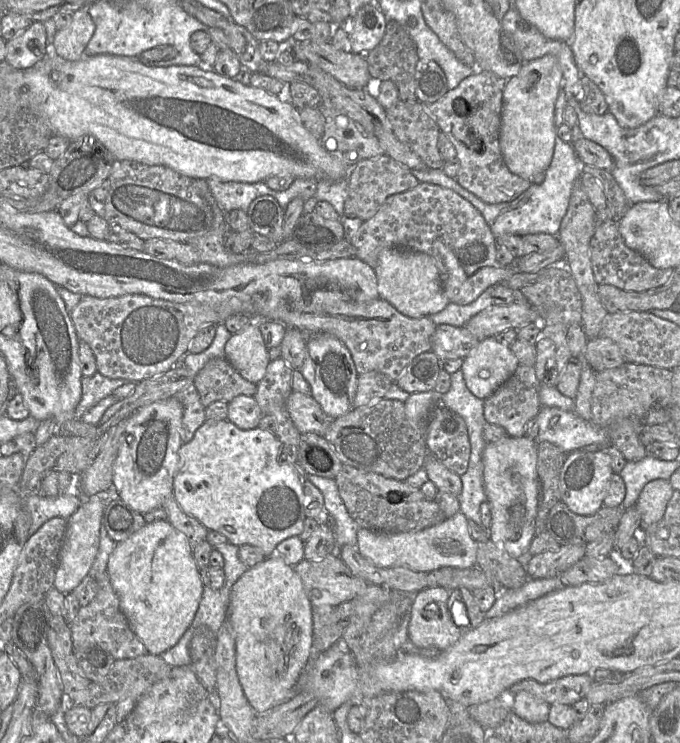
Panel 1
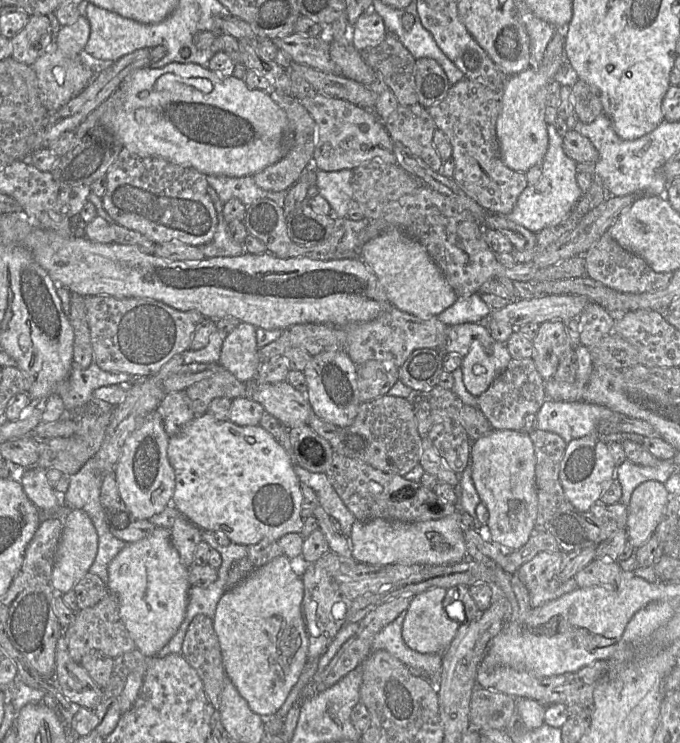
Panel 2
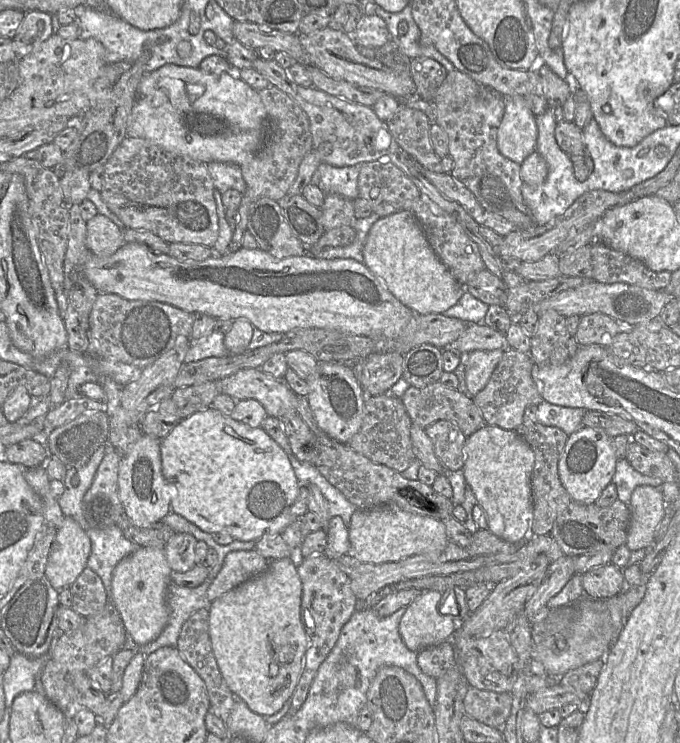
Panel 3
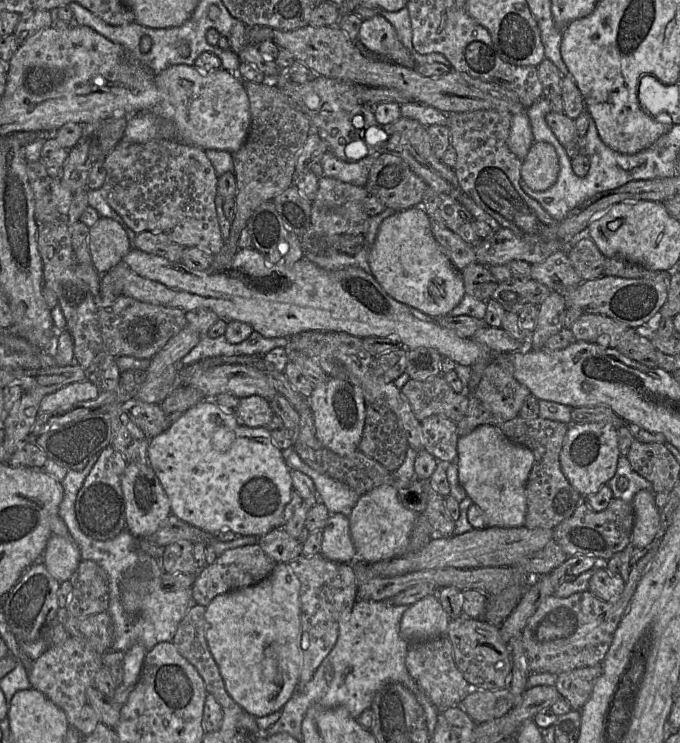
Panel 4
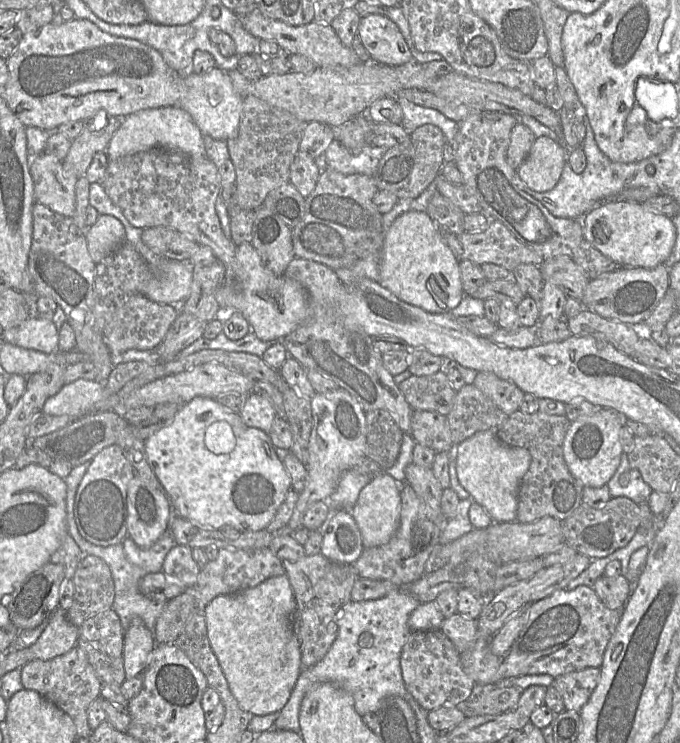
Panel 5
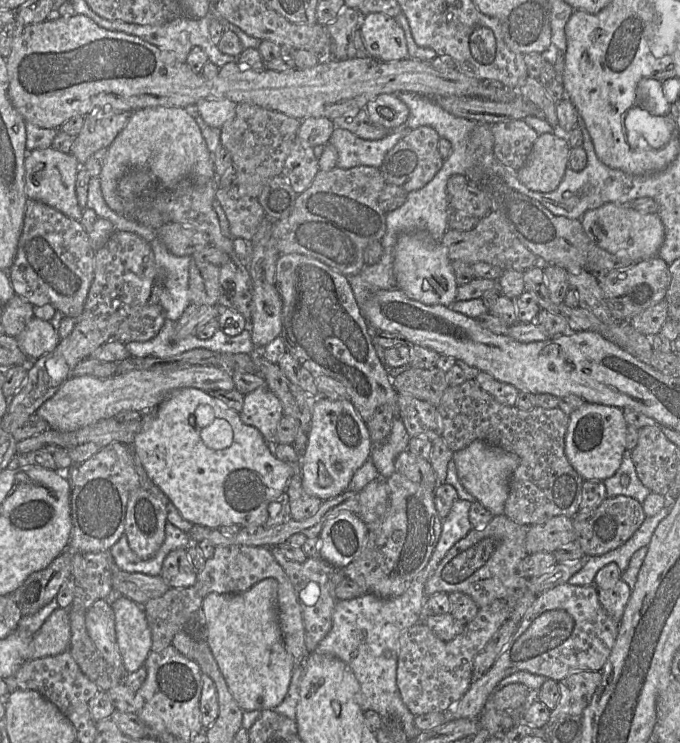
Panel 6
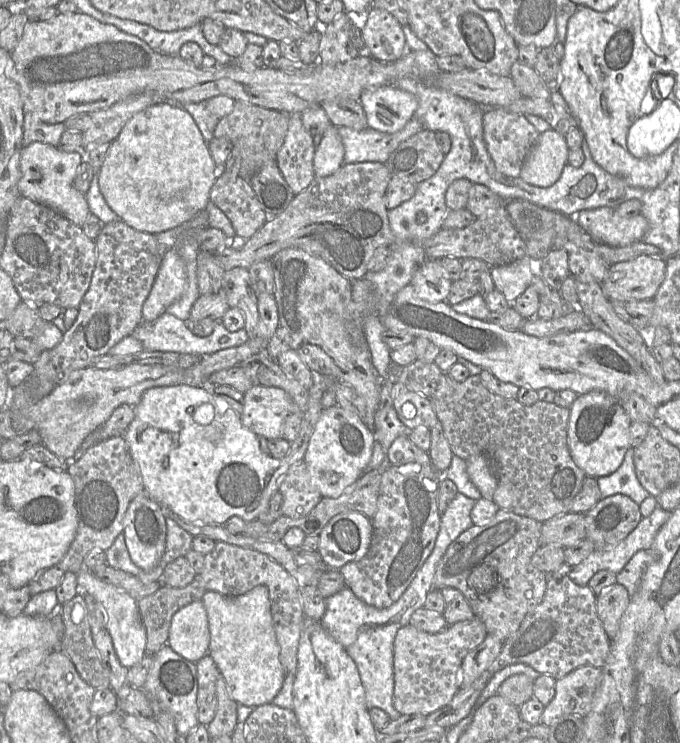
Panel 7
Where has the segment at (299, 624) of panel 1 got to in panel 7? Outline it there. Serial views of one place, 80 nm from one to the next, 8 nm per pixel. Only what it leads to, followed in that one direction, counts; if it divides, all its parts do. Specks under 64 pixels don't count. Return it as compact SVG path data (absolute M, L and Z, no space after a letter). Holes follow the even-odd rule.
M259 585L240 596L206 591L201 600L208 618L209 655L225 680L230 697L248 707L272 703L286 675L279 659L268 588Z

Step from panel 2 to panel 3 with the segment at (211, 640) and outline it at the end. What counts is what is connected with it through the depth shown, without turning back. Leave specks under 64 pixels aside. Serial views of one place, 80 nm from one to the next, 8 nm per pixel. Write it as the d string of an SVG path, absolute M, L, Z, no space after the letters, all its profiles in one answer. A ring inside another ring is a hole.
M199 609L194 612L188 620L183 624L178 641L177 649L184 660L198 673L203 679L207 694L214 712L223 720L226 721L235 704L235 696L228 688L216 661L212 650L210 635L209 635L209 611L207 609Z

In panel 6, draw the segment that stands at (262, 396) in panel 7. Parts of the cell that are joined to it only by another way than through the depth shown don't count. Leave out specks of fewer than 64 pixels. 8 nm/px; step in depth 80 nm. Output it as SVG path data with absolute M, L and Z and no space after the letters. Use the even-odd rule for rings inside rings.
M260 387L244 396L240 418L244 424L258 429L267 442L275 442L283 416L281 401L269 388Z

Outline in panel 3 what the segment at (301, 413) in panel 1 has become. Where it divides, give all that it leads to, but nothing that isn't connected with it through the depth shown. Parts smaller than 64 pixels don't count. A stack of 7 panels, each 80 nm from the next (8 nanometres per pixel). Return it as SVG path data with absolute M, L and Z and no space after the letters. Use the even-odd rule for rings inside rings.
M247 368L217 381L222 394L234 398L236 401L254 399L260 402L269 416L282 418L286 413L297 412L297 395L290 389L284 379L276 379L264 373L259 368Z

